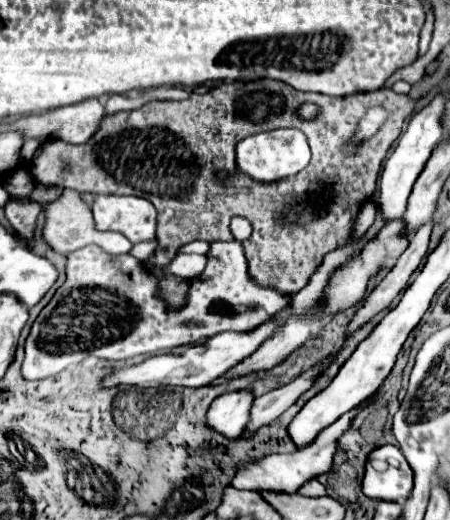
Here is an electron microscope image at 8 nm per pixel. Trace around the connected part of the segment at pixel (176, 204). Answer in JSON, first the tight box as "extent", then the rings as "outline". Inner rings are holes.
{"extent":[33,79,415,295],"outline":[[[259,79],[259,81],[235,81],[235,83],[221,83],[219,87],[213,87],[209,93],[205,93],[205,95],[191,95],[191,97],[187,97],[187,99],[183,99],[183,101],[149,101],[149,103],[145,103],[141,109],[135,109],[135,111],[121,111],[121,113],[115,113],[115,115],[105,115],[103,119],[101,119],[101,125],[99,125],[99,129],[95,131],[95,135],[85,143],[85,145],[65,145],[65,143],[61,143],[61,141],[47,141],[47,143],[43,143],[41,145],[41,149],[35,153],[35,157],[33,157],[33,177],[37,179],[37,181],[41,181],[41,183],[45,183],[45,185],[57,185],[57,187],[61,187],[61,189],[73,189],[73,191],[79,191],[79,193],[95,193],[95,195],[99,195],[99,193],[103,193],[103,195],[135,195],[135,197],[143,197],[143,199],[147,199],[147,201],[151,201],[155,207],[157,207],[157,211],[159,211],[159,219],[157,219],[157,249],[153,251],[153,255],[147,259],[147,261],[143,261],[143,267],[149,271],[150,274],[153,273],[153,269],[165,269],[171,261],[173,261],[173,257],[177,255],[177,251],[185,245],[185,243],[191,243],[191,241],[195,241],[195,239],[201,239],[201,241],[209,241],[209,243],[213,243],[213,241],[233,241],[233,233],[231,233],[231,229],[229,229],[229,223],[231,223],[231,219],[233,217],[245,217],[251,225],[253,225],[253,233],[251,233],[251,237],[247,239],[247,241],[243,241],[243,249],[245,249],[245,257],[247,257],[247,261],[249,261],[249,273],[251,273],[251,277],[259,283],[259,285],[277,285],[277,289],[285,289],[289,295],[293,295],[293,293],[297,293],[297,289],[301,289],[301,285],[305,285],[305,281],[309,281],[309,277],[313,275],[313,269],[317,269],[317,265],[321,265],[321,257],[325,255],[325,253],[329,253],[329,249],[333,249],[333,245],[341,245],[341,241],[345,241],[345,233],[349,233],[349,225],[353,225],[353,217],[355,217],[355,213],[357,213],[357,209],[359,209],[359,205],[361,205],[361,199],[363,199],[363,193],[357,193],[359,197],[353,197],[353,199],[343,199],[339,205],[337,205],[337,197],[333,195],[333,197],[327,197],[327,187],[333,187],[333,185],[357,185],[357,187],[361,187],[361,185],[365,185],[365,197],[369,197],[369,193],[375,193],[375,185],[377,185],[377,175],[379,175],[379,167],[381,167],[381,161],[385,159],[385,155],[387,155],[387,151],[389,151],[389,147],[393,145],[393,141],[399,137],[399,133],[401,133],[401,127],[403,127],[403,121],[413,113],[413,109],[415,109],[415,103],[411,101],[411,97],[409,95],[399,95],[399,93],[395,93],[395,91],[391,91],[391,89],[379,89],[379,91],[373,91],[373,93],[357,93],[357,95],[353,95],[353,97],[329,97],[329,95],[321,95],[321,93],[301,93],[301,91],[297,91],[297,89],[291,89],[289,85],[285,85],[285,83],[281,83],[281,81],[273,81],[273,79]],[[303,101],[315,101],[315,105],[321,105],[321,117],[317,117],[317,121],[301,121],[299,117],[297,117],[297,105],[301,105]],[[375,105],[381,105],[381,107],[385,107],[391,115],[389,115],[389,119],[387,119],[387,123],[379,129],[379,133],[371,139],[371,141],[365,141],[363,143],[363,147],[359,147],[359,151],[357,151],[357,155],[353,155],[353,157],[347,157],[347,155],[343,155],[343,145],[345,145],[345,141],[353,135],[353,131],[355,131],[355,127],[357,127],[357,123],[359,123],[359,115],[363,113],[363,109],[369,109],[369,107],[375,107]],[[279,127],[299,127],[299,129],[303,129],[303,133],[307,135],[307,139],[309,139],[309,147],[311,147],[311,153],[313,153],[313,157],[311,157],[311,161],[309,161],[309,165],[301,171],[301,173],[297,173],[297,175],[293,175],[293,177],[285,177],[285,179],[281,179],[281,181],[273,181],[273,183],[257,183],[257,181],[253,181],[253,179],[249,179],[247,175],[243,175],[239,169],[237,169],[237,163],[235,163],[235,145],[241,141],[241,139],[245,139],[247,135],[253,135],[253,133],[261,133],[261,131],[273,131],[273,129],[279,129]],[[219,173],[227,173],[229,175],[229,183],[223,183],[223,181],[219,181]],[[301,211],[311,211],[313,213],[313,221],[311,223],[301,223]]]}

